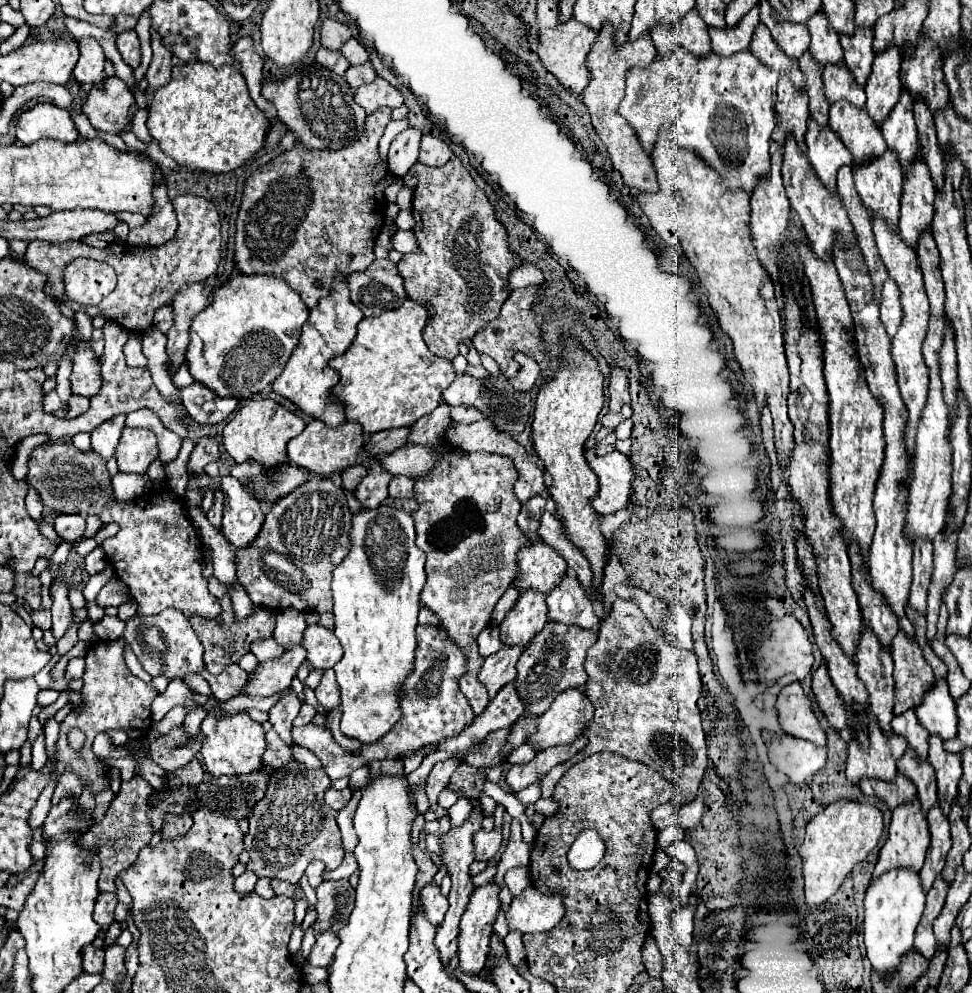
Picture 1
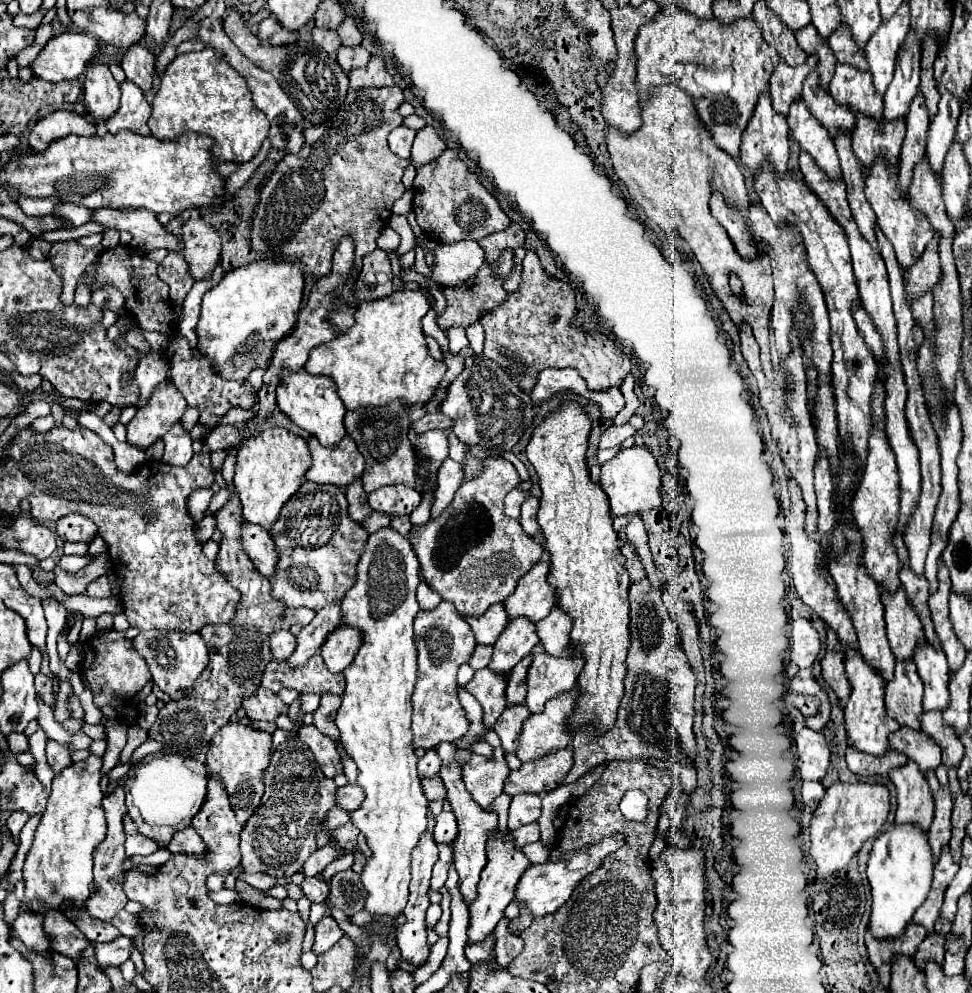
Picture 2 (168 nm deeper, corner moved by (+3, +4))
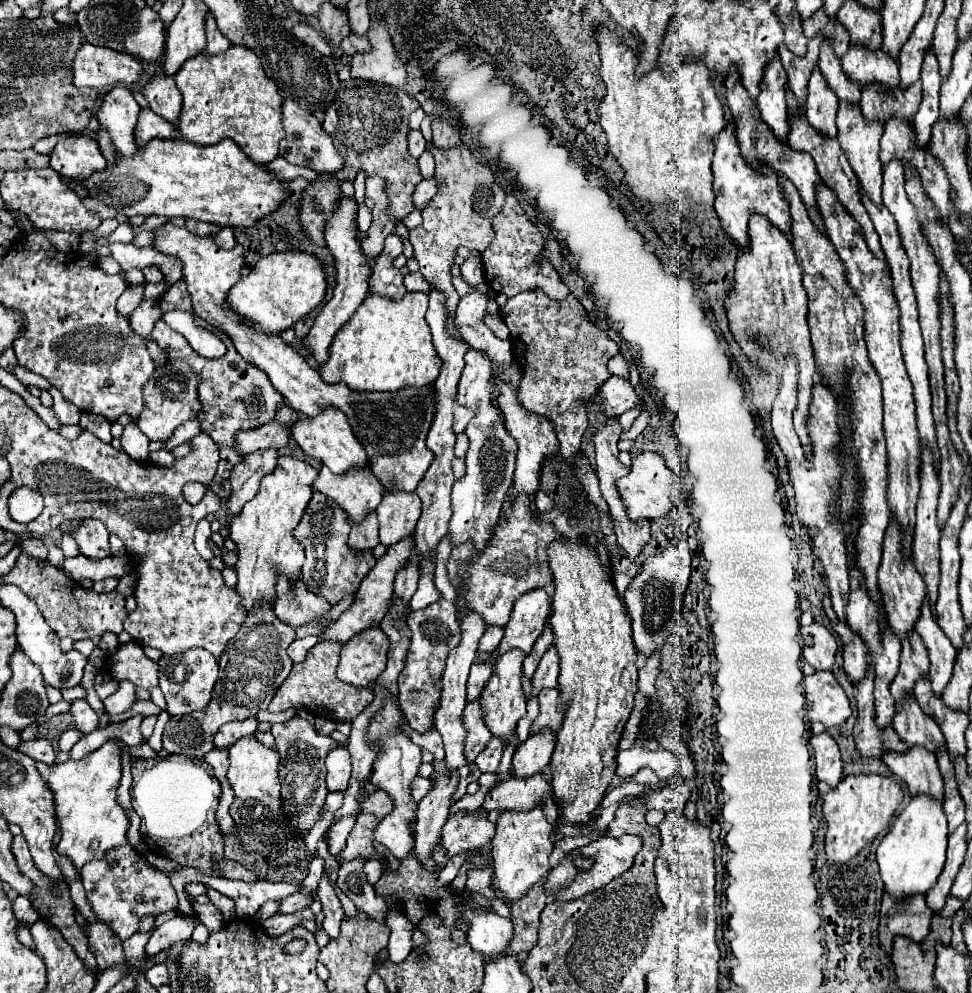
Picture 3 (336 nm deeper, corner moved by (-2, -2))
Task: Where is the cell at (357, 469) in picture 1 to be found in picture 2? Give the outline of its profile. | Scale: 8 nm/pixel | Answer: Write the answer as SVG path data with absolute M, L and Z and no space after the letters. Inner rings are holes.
M356 479L352 485L346 487L346 499L348 499L348 515L350 519L354 519L356 523L364 523L364 519L368 517L368 513L372 513L370 505L368 505L368 495L362 489L362 481Z

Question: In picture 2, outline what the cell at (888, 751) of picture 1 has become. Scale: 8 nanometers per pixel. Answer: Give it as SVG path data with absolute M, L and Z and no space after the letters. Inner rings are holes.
M858 649L846 651L846 675L852 683L852 693L850 693L850 701L844 707L844 715L846 715L846 731L848 731L848 741L850 745L854 745L856 749L870 753L870 755L884 755L888 749L888 735L898 731L900 725L898 721L890 719L886 715L884 709L884 683L882 683L882 675L878 675L878 671L874 671L874 667L866 665L866 661L862 659L862 653Z

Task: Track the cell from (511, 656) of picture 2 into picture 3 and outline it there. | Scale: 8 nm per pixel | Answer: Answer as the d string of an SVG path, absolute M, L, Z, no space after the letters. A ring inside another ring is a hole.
M511 649L505 655L501 655L493 669L493 675L489 677L489 681L481 693L481 705L485 709L487 727L491 729L491 733L495 737L501 737L505 743L515 739L515 725L525 715L527 699L523 695L523 685L521 685L523 659L525 659L525 653L521 649Z

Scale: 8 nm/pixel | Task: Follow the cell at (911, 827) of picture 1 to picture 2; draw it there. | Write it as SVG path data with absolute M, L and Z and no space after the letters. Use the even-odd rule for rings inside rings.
M906 761L906 767L890 771L890 779L898 791L896 823L916 823L928 829L934 817L934 797L920 767Z

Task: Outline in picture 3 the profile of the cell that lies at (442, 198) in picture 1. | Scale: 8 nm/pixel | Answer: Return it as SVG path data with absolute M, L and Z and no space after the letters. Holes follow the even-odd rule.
M457 145L457 147L447 149L447 151L435 149L435 147L427 147L427 149L435 157L433 179L437 181L437 193L421 213L423 225L409 233L411 245L489 245L489 241L493 241L493 225L491 225L493 217L499 215L503 201L505 201L505 191L497 185L491 169L481 165L471 155L471 151L463 145Z

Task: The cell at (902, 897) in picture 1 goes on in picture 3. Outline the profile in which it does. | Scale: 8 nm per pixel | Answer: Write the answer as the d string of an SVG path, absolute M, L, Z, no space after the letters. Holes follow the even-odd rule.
M927 795L913 797L877 849L881 881L897 907L905 907L915 895L927 895L927 891L937 883L937 877L945 865L945 849L947 819L943 813L943 803Z

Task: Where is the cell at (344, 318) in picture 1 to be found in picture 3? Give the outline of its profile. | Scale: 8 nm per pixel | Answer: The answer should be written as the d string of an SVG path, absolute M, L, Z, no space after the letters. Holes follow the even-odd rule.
M325 407L319 415L307 417L303 415L293 427L291 427L291 437L297 441L297 445L309 455L325 463L333 473L345 473L349 467L365 467L367 465L367 455L363 453L363 447L355 439L351 425L347 417L335 409L335 407Z

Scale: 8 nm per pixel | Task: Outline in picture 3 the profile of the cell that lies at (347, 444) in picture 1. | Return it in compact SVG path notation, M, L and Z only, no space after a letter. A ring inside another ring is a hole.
M321 465L313 489L335 499L349 513L351 521L363 521L365 513L375 509L383 497L383 487L369 467L351 467L335 475L327 465Z

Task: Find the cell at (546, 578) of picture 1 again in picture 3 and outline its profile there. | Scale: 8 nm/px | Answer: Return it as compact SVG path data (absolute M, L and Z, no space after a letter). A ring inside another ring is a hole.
M533 589L521 595L511 611L511 619L505 625L505 637L501 639L497 651L505 653L513 647L523 649L525 653L531 651L543 627L551 615L551 603L545 589Z

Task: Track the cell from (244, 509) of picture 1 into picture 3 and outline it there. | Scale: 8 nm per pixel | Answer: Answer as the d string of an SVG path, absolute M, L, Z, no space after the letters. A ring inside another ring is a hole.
M285 575L277 577L277 599L275 599L275 615L287 621L293 627L299 627L311 621L317 615L329 611L327 601L323 597L309 593L301 579L287 579Z

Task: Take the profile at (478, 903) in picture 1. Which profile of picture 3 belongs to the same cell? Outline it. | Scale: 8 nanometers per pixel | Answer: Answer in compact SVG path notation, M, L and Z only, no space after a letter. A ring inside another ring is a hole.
M531 809L531 813L505 811L499 815L499 821L495 825L495 837L489 845L493 855L493 887L503 895L507 903L521 899L551 869L551 831L553 825L545 819L541 809Z

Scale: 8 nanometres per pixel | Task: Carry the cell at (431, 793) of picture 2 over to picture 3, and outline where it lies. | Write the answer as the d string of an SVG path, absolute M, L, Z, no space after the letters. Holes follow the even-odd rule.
M417 777L415 785L411 785L411 795L415 797L415 801L421 801L429 791L431 791L431 779Z

